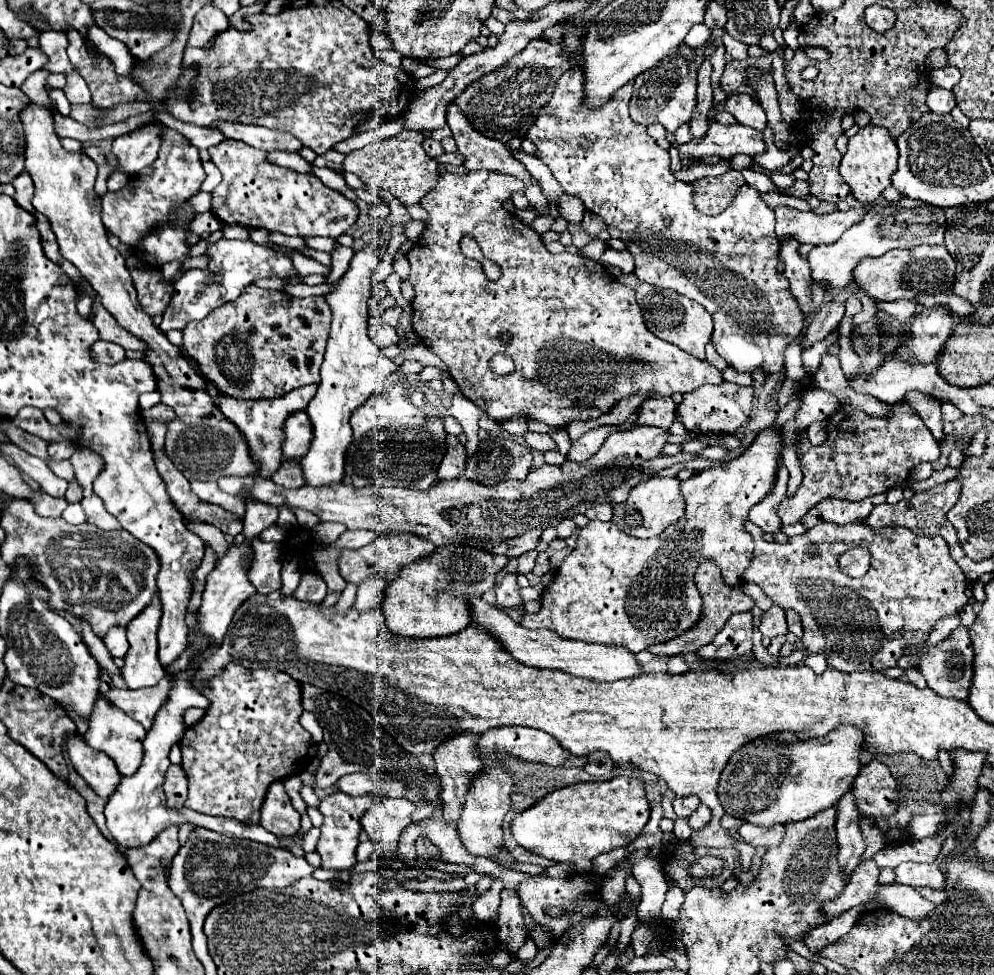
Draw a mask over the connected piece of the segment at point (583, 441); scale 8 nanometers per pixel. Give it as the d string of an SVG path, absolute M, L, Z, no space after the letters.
M600 426L596 430L586 432L576 442L572 442L572 448L570 448L566 458L574 460L574 462L582 462L586 458L592 458L598 452L598 448L604 444L606 436L610 436L610 432L612 432L610 426Z

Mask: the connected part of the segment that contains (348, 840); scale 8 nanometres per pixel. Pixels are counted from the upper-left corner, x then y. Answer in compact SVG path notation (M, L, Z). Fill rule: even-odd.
M334 792L326 796L320 802L320 812L324 814L322 824L322 836L318 840L318 854L322 856L322 868L324 870L338 870L340 874L350 874L350 870L358 864L356 860L356 846L358 846L358 834L360 834L360 818L366 814L366 810L372 806L374 796L346 796L344 792Z

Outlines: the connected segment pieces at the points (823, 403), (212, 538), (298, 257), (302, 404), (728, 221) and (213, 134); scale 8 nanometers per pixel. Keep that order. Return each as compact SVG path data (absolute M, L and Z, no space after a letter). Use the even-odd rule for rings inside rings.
M810 388L800 402L798 412L794 418L786 422L782 428L782 440L784 440L784 450L782 450L782 462L790 470L790 480L788 480L788 496L796 492L796 488L802 482L802 470L800 470L800 460L794 450L794 438L798 438L798 430L806 430L808 424L812 424L818 418L830 418L834 410L838 408L838 398L830 392L824 392L820 388Z
M189 524L188 529L204 540L204 544L210 544L210 546L214 548L214 552L216 552L216 562L218 562L218 558L222 558L222 556L226 554L226 550L230 548L230 544L224 540L224 534L213 525L202 524L193 526Z
M284 248L284 250L282 250L282 254L290 256L290 260L292 260L292 264L294 264L294 268L296 268L296 272L298 272L300 276L310 276L310 274L326 274L326 272L328 272L328 268L326 268L326 266L322 266L322 264L320 264L320 262L316 262L314 258L304 256L304 254L296 252L296 250Z
M302 386L302 388L292 390L290 394L284 394L282 398L272 398L272 400L244 400L244 398L230 398L228 394L214 396L214 404L218 406L218 410L222 410L222 414L240 428L240 432L244 434L244 438L250 446L250 454L254 454L254 462L258 462L262 466L262 470L258 470L258 474L252 474L254 478L272 478L272 474L280 468L280 464L282 464L280 446L284 440L282 424L284 424L286 416L290 416L292 412L306 410L306 406L314 398L316 390L318 390L318 386Z
M568 70L556 82L552 100L542 106L536 122L526 132L526 138L536 144L536 156L552 170L566 194L578 196L586 210L602 216L608 226L616 226L622 232L622 242L636 260L634 274L638 278L652 286L670 288L692 298L712 314L712 344L732 368L738 372L754 372L758 368L766 374L780 372L784 366L786 346L796 340L804 328L804 312L796 298L790 296L788 280L776 270L780 242L774 238L774 210L760 200L760 192L756 188L744 184L722 214L700 214L694 206L692 182L680 182L674 178L670 172L668 152L646 132L646 126L632 122L628 114L630 96L632 84L626 84L622 90L616 90L606 106L586 110L580 106L582 70Z
M160 100L154 102L152 108L158 110L158 120L160 120L160 124L170 126L170 128L174 128L174 130L178 130L178 132L184 132L184 136L186 136L196 148L200 148L200 150L202 150L202 148L212 148L212 146L216 146L216 144L220 144L220 142L226 140L226 136L224 136L220 130L216 130L216 128L210 128L210 126L206 126L206 128L202 128L202 126L192 126L192 124L186 124L186 122L178 122L178 120L172 118L168 112L162 114Z

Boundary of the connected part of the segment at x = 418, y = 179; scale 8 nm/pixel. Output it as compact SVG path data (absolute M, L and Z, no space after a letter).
M396 138L372 142L362 150L350 152L348 158L344 160L344 170L356 174L362 182L366 182L374 190L390 192L404 206L418 204L424 198L424 194L436 186L436 180L440 176L436 166L438 166L436 160L424 152L422 144Z

